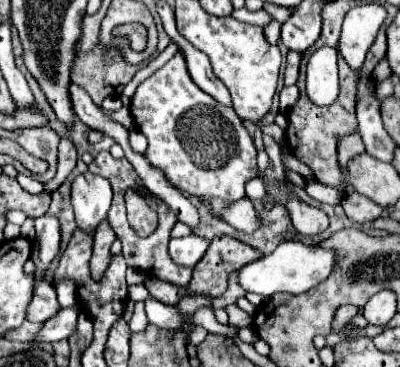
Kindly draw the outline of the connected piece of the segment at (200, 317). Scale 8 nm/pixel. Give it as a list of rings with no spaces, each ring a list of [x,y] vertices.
[[[201,308],[201,310],[195,312],[193,316],[195,316],[195,318],[193,318],[195,324],[205,326],[205,328],[207,328],[209,332],[213,332],[213,334],[223,334],[223,336],[231,336],[231,334],[235,334],[235,336],[237,336],[237,332],[239,332],[239,328],[235,328],[235,326],[219,324],[211,308]]]

